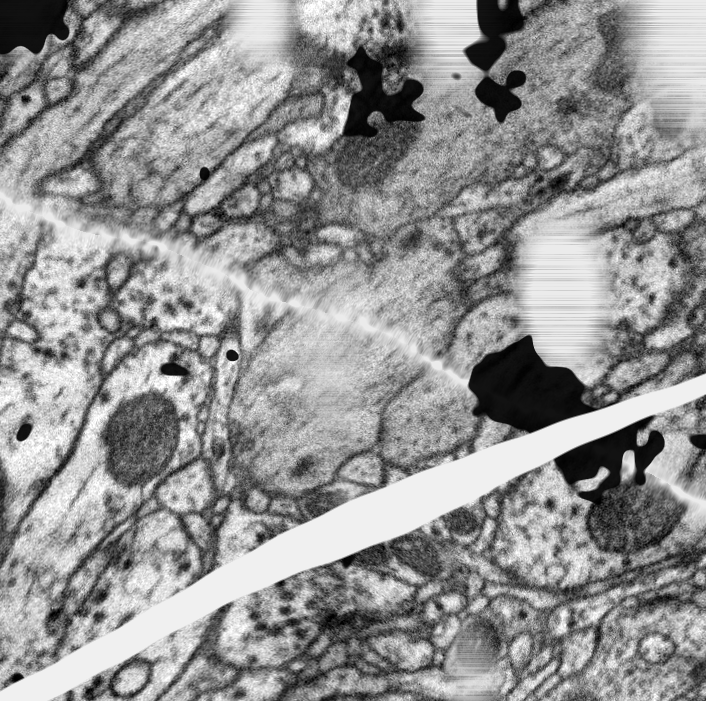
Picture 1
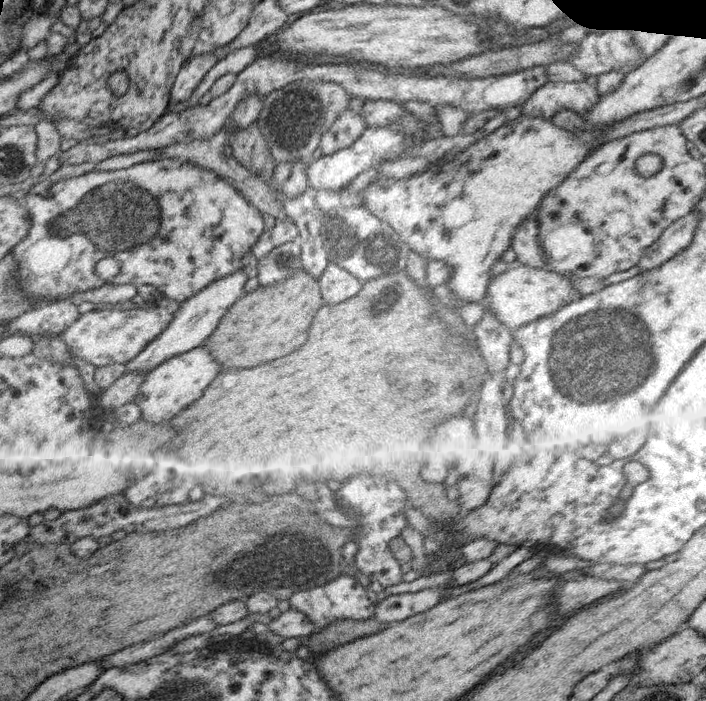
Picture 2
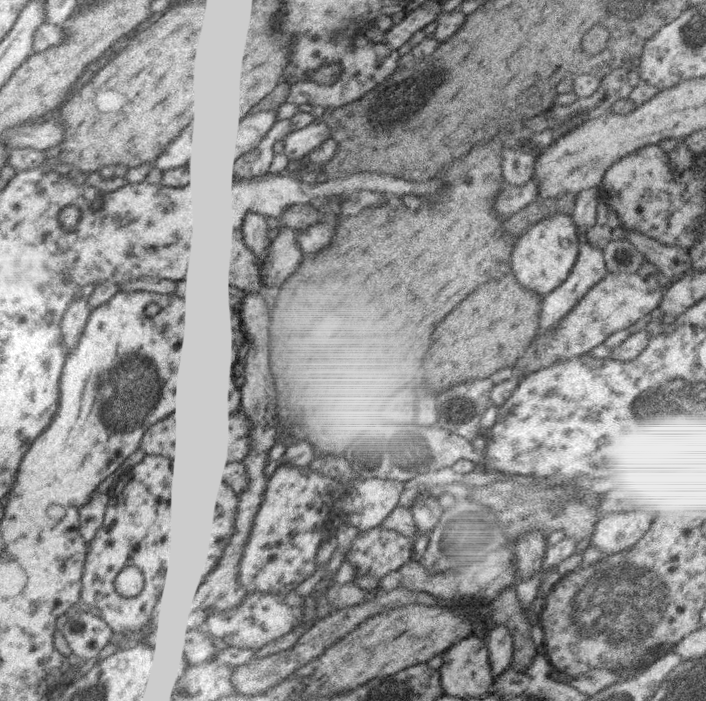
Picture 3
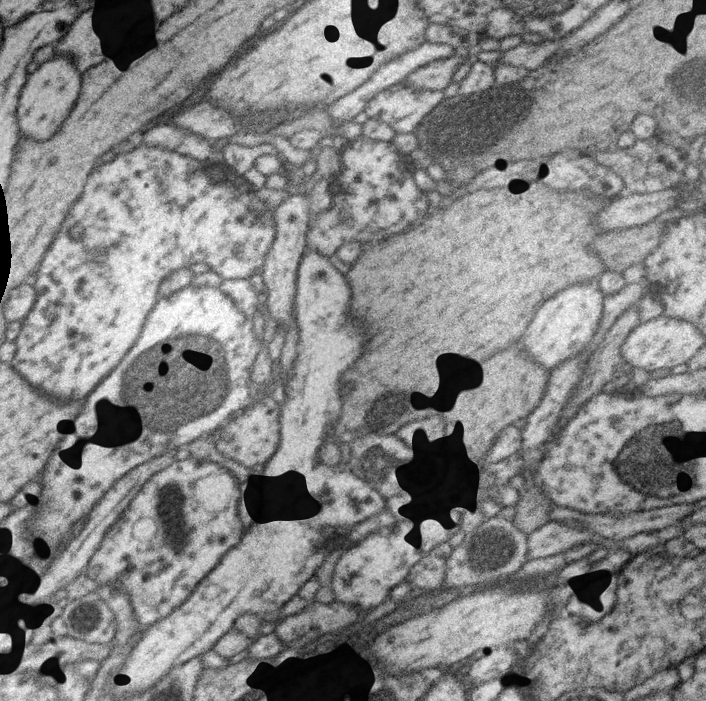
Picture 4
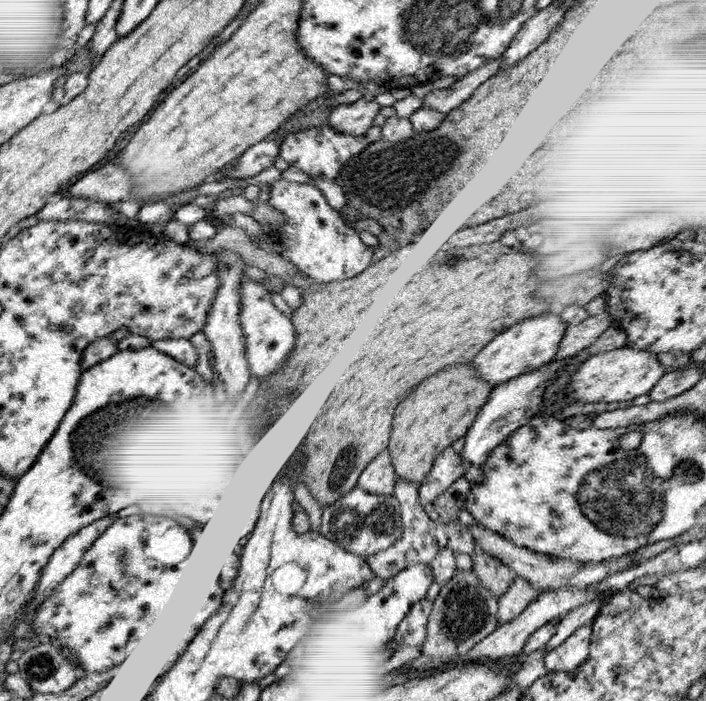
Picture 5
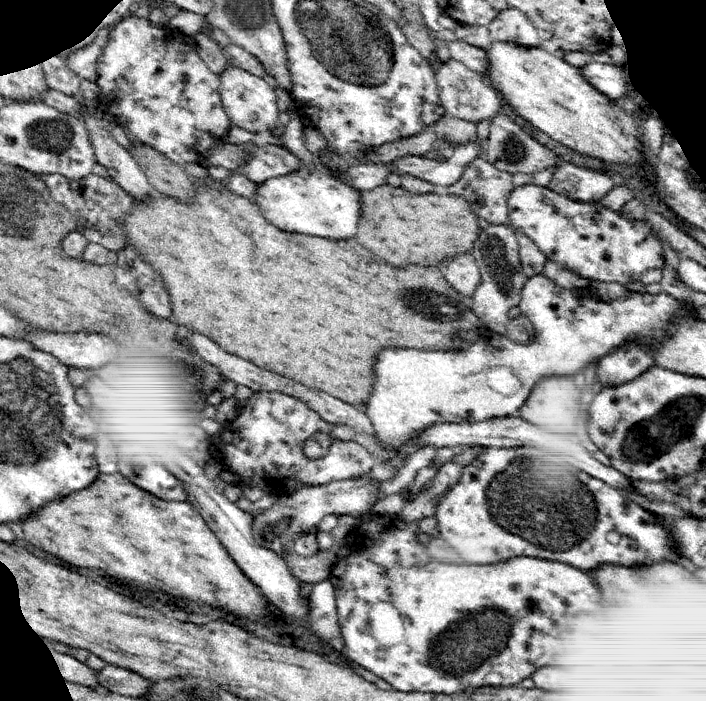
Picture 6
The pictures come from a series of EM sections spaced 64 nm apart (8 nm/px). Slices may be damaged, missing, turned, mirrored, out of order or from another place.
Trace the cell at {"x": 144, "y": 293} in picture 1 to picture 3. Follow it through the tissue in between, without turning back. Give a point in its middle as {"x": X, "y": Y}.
{"x": 26, "y": 265}

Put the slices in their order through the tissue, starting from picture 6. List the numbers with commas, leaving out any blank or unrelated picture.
6, 4, 5, 2, 1, 3

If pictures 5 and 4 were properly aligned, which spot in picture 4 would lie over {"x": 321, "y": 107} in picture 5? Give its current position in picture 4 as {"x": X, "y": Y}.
{"x": 412, "y": 60}

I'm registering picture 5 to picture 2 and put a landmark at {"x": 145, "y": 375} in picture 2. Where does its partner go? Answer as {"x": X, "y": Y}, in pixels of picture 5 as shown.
{"x": 562, "y": 345}

